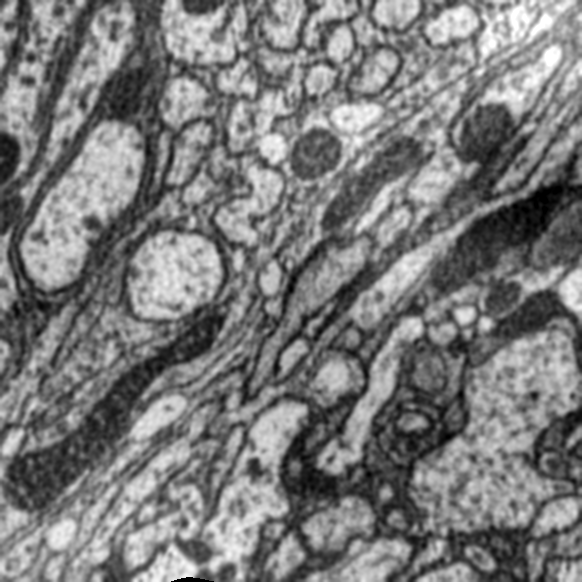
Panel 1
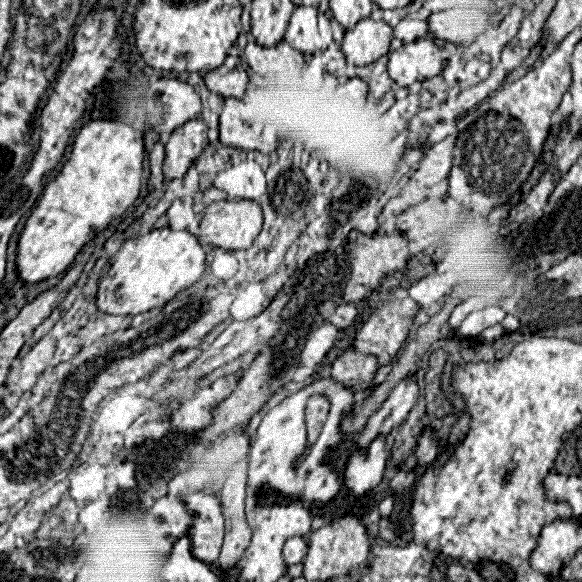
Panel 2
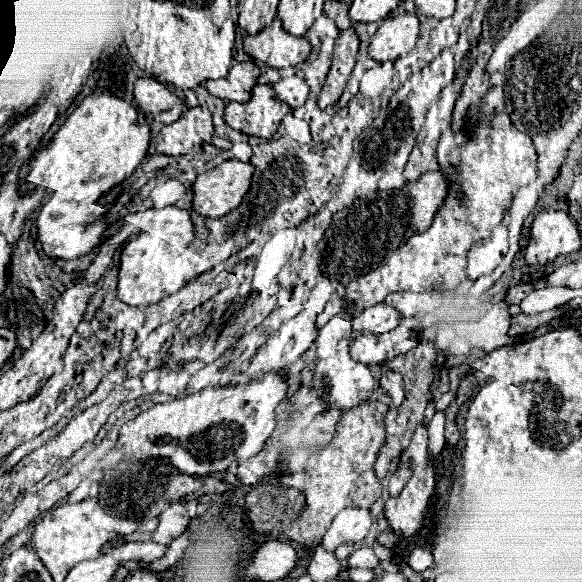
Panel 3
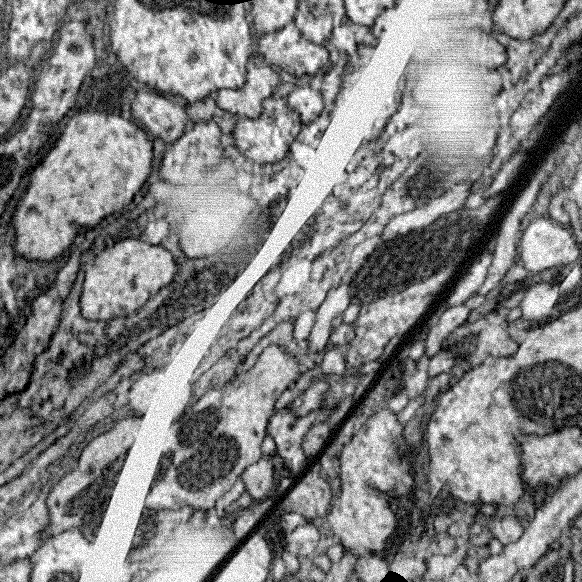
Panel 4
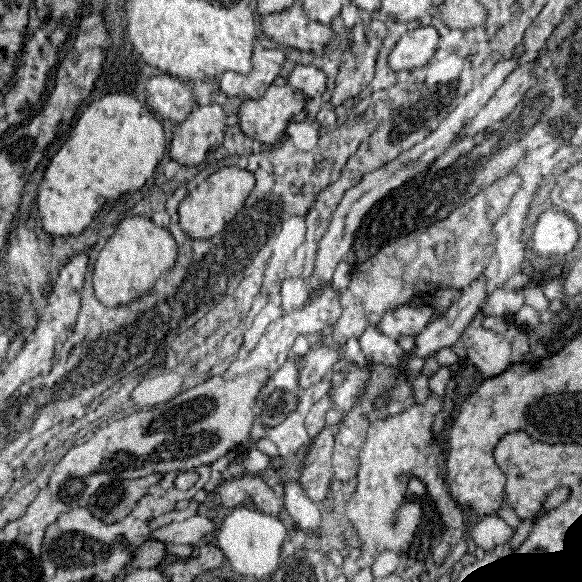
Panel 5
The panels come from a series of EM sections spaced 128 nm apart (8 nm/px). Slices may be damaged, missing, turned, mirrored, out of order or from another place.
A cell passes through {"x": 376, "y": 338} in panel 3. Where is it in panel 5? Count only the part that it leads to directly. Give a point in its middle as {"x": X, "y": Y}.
{"x": 410, "y": 320}

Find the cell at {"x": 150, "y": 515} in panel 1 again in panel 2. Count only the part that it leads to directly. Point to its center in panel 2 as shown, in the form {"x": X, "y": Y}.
{"x": 189, "y": 482}

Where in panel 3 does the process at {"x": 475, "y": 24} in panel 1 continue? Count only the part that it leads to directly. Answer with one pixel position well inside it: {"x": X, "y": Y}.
{"x": 396, "y": 36}

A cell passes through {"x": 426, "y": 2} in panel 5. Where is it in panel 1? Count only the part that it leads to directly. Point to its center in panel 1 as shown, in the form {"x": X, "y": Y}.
{"x": 398, "y": 7}

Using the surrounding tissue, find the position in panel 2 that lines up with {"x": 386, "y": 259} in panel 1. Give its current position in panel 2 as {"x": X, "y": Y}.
{"x": 407, "y": 271}

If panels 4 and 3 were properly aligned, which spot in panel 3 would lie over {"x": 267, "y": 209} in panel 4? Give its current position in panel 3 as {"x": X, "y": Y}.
{"x": 268, "y": 175}

